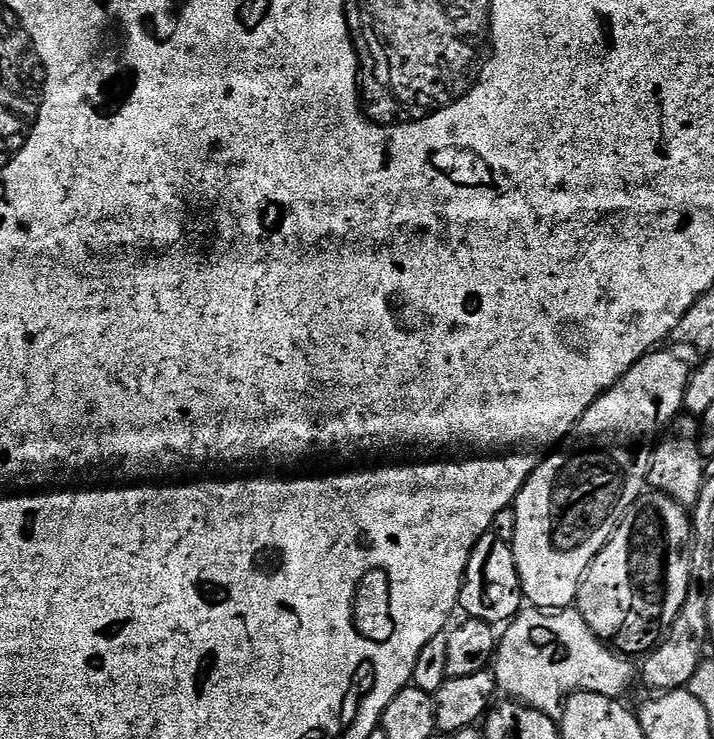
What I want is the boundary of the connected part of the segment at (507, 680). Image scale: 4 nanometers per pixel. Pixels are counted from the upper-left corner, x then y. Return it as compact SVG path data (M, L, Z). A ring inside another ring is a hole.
M575 607L524 610L504 630L494 657L497 689L553 718L559 717L566 694L597 692L620 698L632 680L631 663L598 639Z

